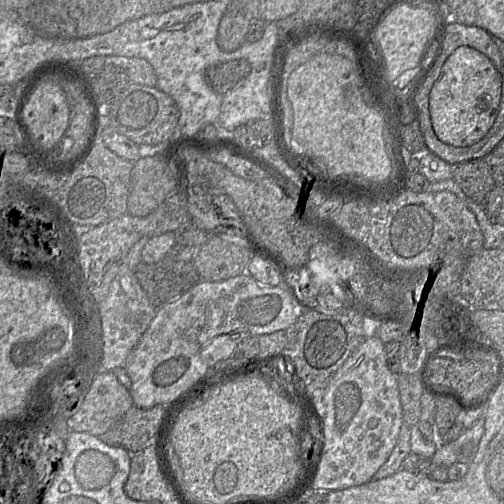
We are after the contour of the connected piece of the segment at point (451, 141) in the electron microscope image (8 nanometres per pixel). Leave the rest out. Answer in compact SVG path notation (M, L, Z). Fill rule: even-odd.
M469 46L455 49L443 64L429 94L431 123L437 137L453 147L469 147L480 141L498 115L501 91L501 73L487 56Z

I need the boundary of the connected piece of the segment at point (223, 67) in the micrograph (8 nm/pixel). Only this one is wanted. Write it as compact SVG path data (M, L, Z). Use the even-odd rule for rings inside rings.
M229 60L209 66L205 71L205 81L214 92L224 95L240 85L250 72L251 65L247 60Z

